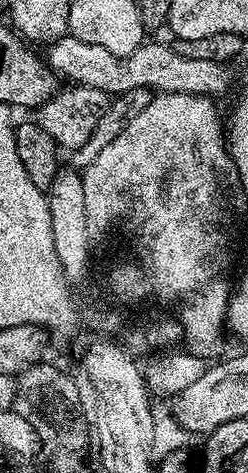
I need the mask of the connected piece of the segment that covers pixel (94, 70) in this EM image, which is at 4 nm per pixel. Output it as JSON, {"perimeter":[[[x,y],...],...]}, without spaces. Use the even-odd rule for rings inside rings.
{"perimeter":[[[75,37],[58,38],[46,47],[45,61],[60,79],[71,84],[101,88],[109,96],[124,94],[133,88],[152,92],[168,90],[171,94],[216,96],[231,86],[228,67],[217,60],[189,60],[178,54],[174,45],[144,41],[131,55],[115,56],[98,44],[87,44]]]}

